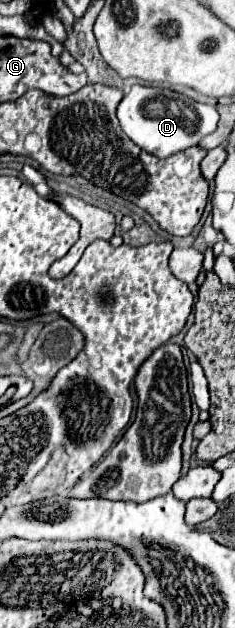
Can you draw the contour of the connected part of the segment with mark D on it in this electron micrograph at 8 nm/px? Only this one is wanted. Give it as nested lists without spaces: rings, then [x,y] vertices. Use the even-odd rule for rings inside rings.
[[[133,85],[117,107],[117,119],[121,123],[123,133],[135,145],[155,157],[169,157],[199,145],[199,141],[217,127],[219,113],[213,105],[197,103],[171,89]]]

